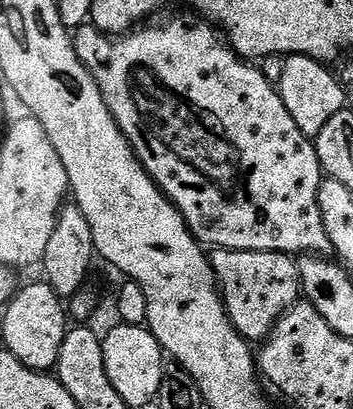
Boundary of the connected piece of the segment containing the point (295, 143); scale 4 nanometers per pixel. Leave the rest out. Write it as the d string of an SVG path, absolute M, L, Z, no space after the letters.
M171 17L160 25L147 23L132 29L130 33L116 37L103 33L90 23L83 24L73 33L77 59L81 59L81 63L93 75L113 119L117 119L119 129L133 147L137 159L143 164L148 175L159 185L160 191L175 204L177 211L185 219L187 230L195 236L200 245L215 249L273 251L292 255L330 254L332 248L329 235L325 235L325 223L321 223L319 206L319 188L324 183L325 174L317 159L314 140L304 135L301 127L297 127L297 123L293 123L293 115L289 115L278 88L271 85L269 79L265 79L262 68L246 59L241 60L222 36L215 37L216 30L206 20L195 17Z

